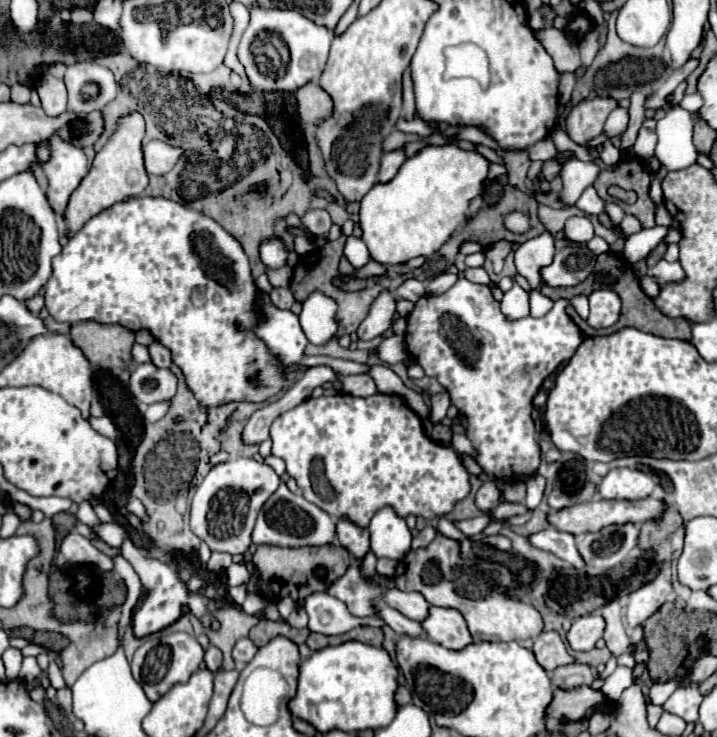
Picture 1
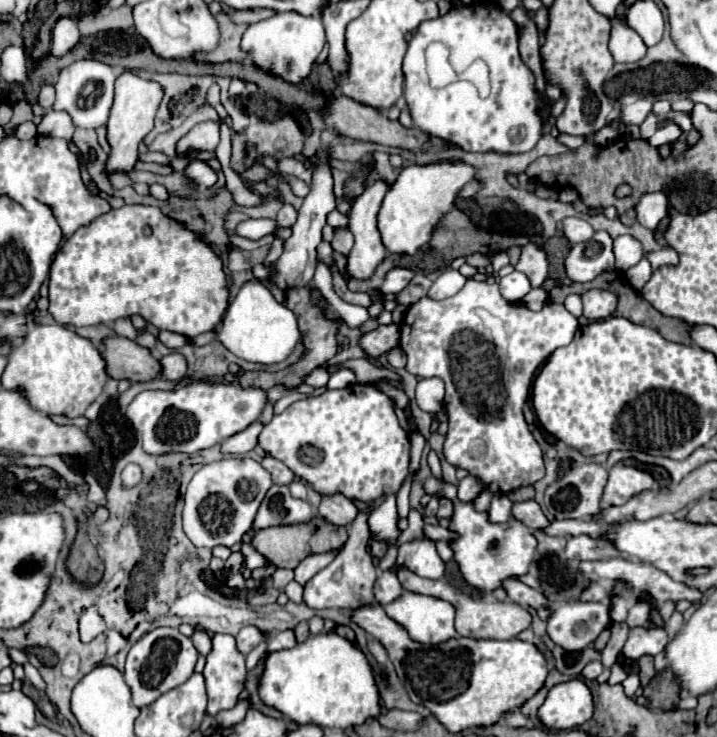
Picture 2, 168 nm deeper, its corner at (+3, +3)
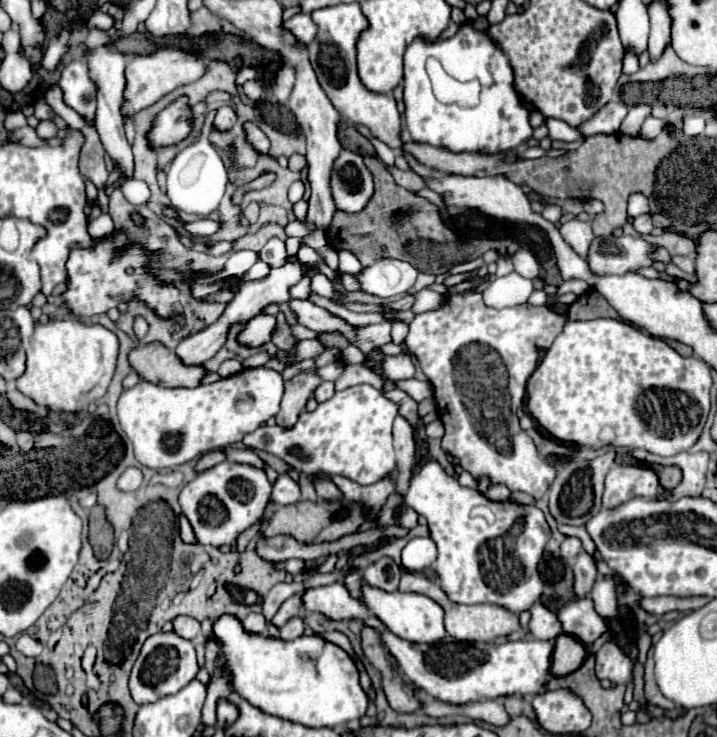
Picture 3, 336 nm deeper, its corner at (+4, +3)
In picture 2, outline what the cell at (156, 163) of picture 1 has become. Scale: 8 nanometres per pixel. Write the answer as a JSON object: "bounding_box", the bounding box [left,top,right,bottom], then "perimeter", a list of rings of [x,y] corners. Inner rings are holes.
{"bounding_box":[177,122,219,154],"perimeter":[[[201,122],[197,124],[187,136],[183,136],[177,144],[179,154],[189,152],[191,148],[199,148],[199,150],[215,150],[219,144],[219,122]]]}

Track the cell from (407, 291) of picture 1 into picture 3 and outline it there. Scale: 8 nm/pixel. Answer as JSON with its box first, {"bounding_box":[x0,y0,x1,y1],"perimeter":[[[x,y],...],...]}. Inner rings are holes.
{"bounding_box":[358,258,418,298],"perimeter":[[[392,258],[378,260],[376,264],[364,268],[362,274],[358,274],[362,290],[380,298],[404,296],[414,286],[416,278],[418,270],[412,264]]]}

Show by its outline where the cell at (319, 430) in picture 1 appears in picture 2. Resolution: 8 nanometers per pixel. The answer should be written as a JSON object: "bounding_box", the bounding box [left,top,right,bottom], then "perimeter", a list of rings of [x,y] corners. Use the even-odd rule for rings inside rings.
{"bounding_box":[259,384,409,502],"perimeter":[[[353,384],[343,390],[325,390],[321,396],[309,396],[293,402],[287,410],[273,416],[261,430],[259,446],[279,458],[295,476],[309,482],[319,494],[341,492],[349,500],[373,502],[385,494],[401,488],[409,468],[409,440],[393,412],[393,400],[383,394],[375,384]]]}

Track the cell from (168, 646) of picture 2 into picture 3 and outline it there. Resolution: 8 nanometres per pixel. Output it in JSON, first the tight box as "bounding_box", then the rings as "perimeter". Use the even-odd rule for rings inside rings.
{"bounding_box":[130,632,198,704],"perimeter":[[[156,632],[154,636],[146,638],[146,644],[142,644],[138,660],[134,662],[134,668],[130,672],[130,694],[136,704],[150,704],[156,702],[162,696],[176,694],[182,690],[198,672],[198,658],[194,644],[190,640],[180,638],[176,632]]]}

